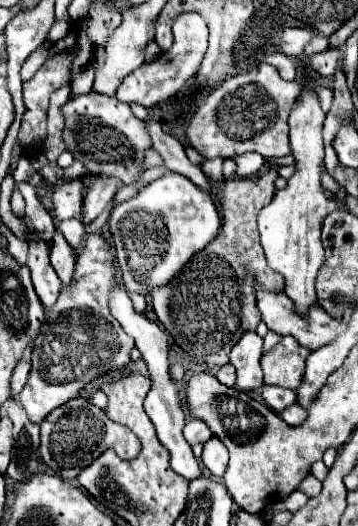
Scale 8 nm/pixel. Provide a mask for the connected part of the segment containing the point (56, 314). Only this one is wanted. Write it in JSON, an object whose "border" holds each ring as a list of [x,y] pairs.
{"border":[[[88,235],[86,247],[82,255],[76,261],[74,269],[74,279],[72,285],[64,287],[60,291],[60,297],[56,305],[50,309],[46,323],[42,325],[40,335],[32,343],[32,371],[26,387],[18,395],[18,401],[26,409],[28,417],[32,423],[40,424],[42,419],[48,415],[48,409],[42,405],[52,405],[52,409],[64,405],[68,399],[78,397],[82,387],[94,379],[98,379],[102,373],[128,365],[130,359],[130,349],[134,349],[134,339],[124,333],[120,323],[110,315],[108,301],[110,301],[110,287],[118,281],[118,273],[114,267],[114,255],[110,251],[110,243],[102,235]]]}

